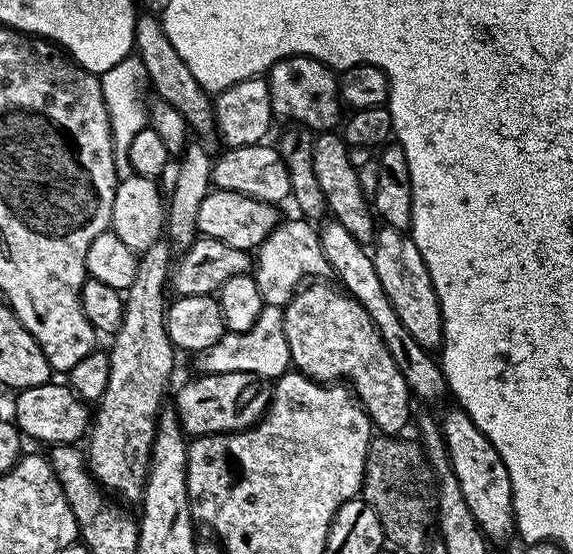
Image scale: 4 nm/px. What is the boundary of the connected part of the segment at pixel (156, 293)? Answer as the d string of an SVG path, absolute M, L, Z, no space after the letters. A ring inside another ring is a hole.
M161 238L139 253L136 262L134 282L126 289L124 296L124 321L111 337L112 348L108 352L110 362L110 382L106 382L104 397L98 402L97 410L90 420L90 431L86 436L86 459L88 470L92 473L101 489L109 493L117 492L119 499L139 501L144 495L144 484L148 480L148 465L152 462L152 447L156 437L156 422L160 419L164 400L164 391L168 388L168 379L172 376L172 367L176 364L174 351L167 334L165 320L166 299L164 288L170 284L170 269L174 264L174 249L171 240Z

